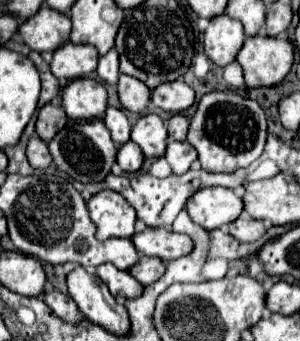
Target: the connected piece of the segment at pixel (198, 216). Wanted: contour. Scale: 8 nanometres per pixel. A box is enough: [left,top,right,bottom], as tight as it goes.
[186,188,242,230]

